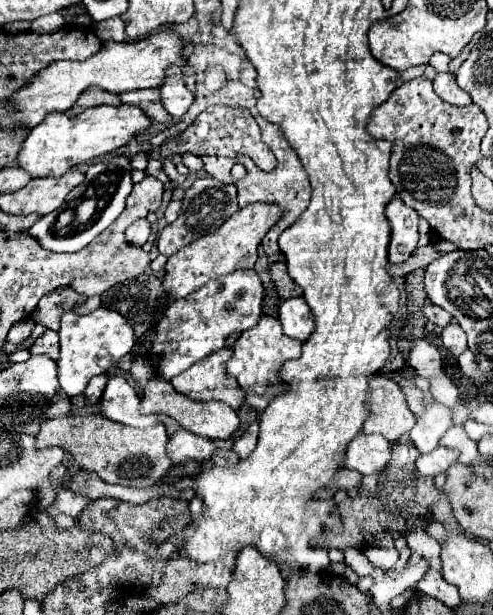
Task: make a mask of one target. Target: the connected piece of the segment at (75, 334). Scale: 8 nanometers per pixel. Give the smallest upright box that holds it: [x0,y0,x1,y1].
[57,308,135,396]

